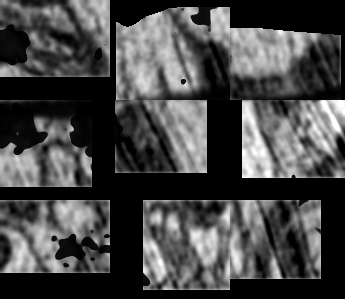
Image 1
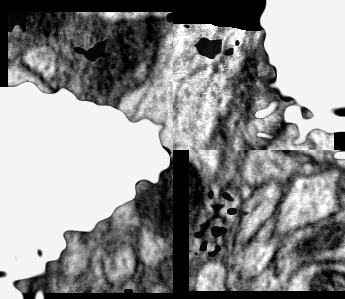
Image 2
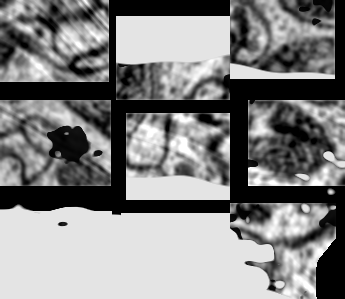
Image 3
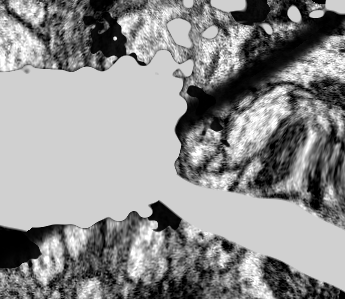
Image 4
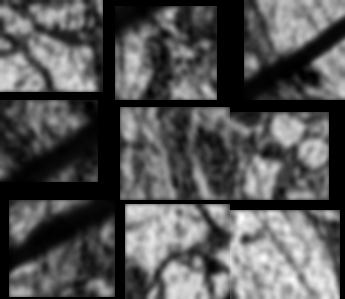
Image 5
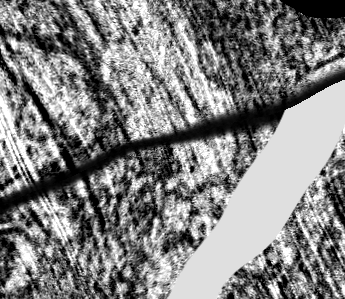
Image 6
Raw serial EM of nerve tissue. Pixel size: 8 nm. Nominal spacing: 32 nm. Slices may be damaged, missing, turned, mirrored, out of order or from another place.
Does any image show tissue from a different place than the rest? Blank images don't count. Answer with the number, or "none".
3

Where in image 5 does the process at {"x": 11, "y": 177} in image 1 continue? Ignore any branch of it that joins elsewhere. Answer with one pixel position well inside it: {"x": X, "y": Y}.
{"x": 186, "y": 296}

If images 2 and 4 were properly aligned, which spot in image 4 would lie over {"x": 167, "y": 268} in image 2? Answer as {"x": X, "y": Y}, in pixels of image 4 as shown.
{"x": 98, "y": 256}

